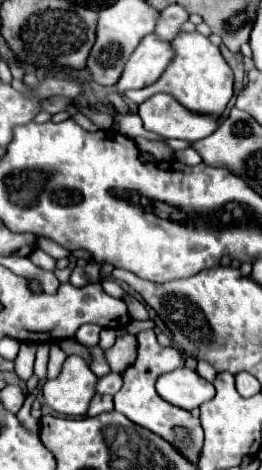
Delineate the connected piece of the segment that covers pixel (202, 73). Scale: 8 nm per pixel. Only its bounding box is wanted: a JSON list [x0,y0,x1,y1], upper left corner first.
[126,32,234,116]

